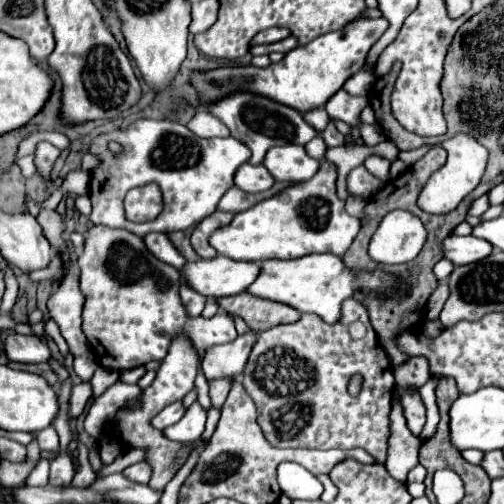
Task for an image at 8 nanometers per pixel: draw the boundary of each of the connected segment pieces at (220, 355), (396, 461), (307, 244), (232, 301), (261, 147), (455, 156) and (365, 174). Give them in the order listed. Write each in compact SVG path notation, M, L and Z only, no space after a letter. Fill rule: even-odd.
M246 333L238 339L234 339L232 343L208 347L208 351L204 353L202 363L200 363L206 379L240 375L244 371L244 365L248 361L254 341L256 341L256 335Z
M398 401L392 403L390 421L392 421L392 427L390 427L392 433L388 439L386 469L394 479L406 481L408 471L418 465L418 449L422 441L408 431L404 415L402 415L402 407Z
M320 161L320 169L316 171L316 175L308 181L302 183L294 183L290 187L286 187L284 191L258 201L256 205L252 205L246 211L240 211L232 217L232 221L220 229L216 229L210 235L210 245L224 257L236 259L236 261L264 261L264 259L298 259L310 253L332 253L342 257L348 247L352 245L354 237L360 231L360 223L358 219L350 217L344 211L344 201L338 197L336 193L336 179L338 179L338 169L334 163L330 161Z
M248 293L218 299L218 305L228 315L242 317L246 321L246 325L256 333L270 329L274 325L280 325L280 323L294 323L300 317L300 313L296 309L292 309L290 305L260 299L260 297L254 297Z
M238 93L238 95L232 95L232 97L226 97L218 103L214 103L210 109L208 109L212 115L216 115L228 129L230 129L230 135L238 141L242 141L244 145L250 147L252 151L252 157L250 157L250 163L252 165L260 165L266 151L270 147L276 147L276 145L306 145L310 139L314 139L318 133L302 119L302 115L296 111L296 109L290 109L286 105L280 105L280 103L274 103L266 97L258 97L258 95L250 95L250 93Z
M458 133L452 139L446 139L442 147L448 153L448 161L426 181L418 197L418 207L432 215L442 215L452 211L470 191L474 191L474 187L480 183L480 177L484 173L486 159L488 159L488 151L482 145L478 145L476 139L464 133Z
M358 165L356 169L352 169L346 177L346 189L348 189L348 195L352 197L368 199L368 195L374 195L380 187L382 187L382 181L376 179L364 165Z

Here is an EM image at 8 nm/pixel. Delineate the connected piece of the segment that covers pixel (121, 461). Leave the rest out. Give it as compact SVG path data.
M127 449L122 452L112 464L109 464L100 472L100 476L106 476L114 473L122 472L126 467L141 462L144 459L144 451L142 449Z

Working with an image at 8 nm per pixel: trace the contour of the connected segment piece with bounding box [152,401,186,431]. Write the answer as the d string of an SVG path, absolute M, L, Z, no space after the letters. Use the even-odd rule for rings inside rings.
M176 401L176 403L168 405L166 409L162 409L162 411L152 419L152 425L154 425L156 429L164 431L166 427L178 423L178 421L184 417L184 413L186 413L186 407L182 405L182 401Z

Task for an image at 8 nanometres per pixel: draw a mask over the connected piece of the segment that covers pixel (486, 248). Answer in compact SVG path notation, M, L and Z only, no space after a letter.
M448 235L448 239L444 239L442 243L442 255L444 259L448 257L448 261L452 261L454 265L468 265L468 263L476 263L478 259L484 259L492 253L492 245L486 243L484 239L478 237L456 237L456 235Z

